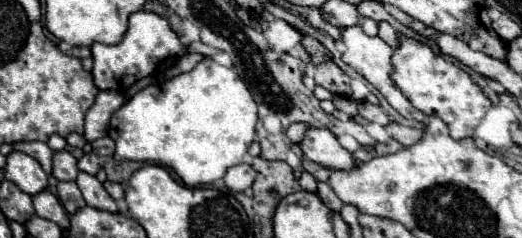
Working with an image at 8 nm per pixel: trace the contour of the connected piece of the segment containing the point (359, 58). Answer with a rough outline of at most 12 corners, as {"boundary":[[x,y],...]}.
{"boundary":[[347,27],[343,61],[405,119],[425,121],[391,83],[391,47]]}

